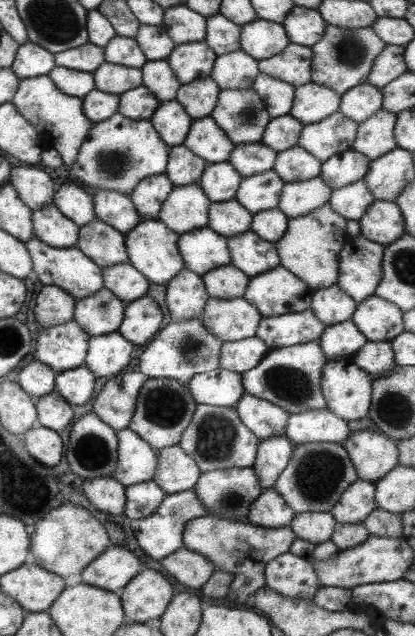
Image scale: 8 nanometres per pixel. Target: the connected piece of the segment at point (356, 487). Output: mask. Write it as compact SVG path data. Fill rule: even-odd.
M361 479L352 482L335 504L330 513L335 519L335 524L363 523L365 517L375 509L374 483Z

